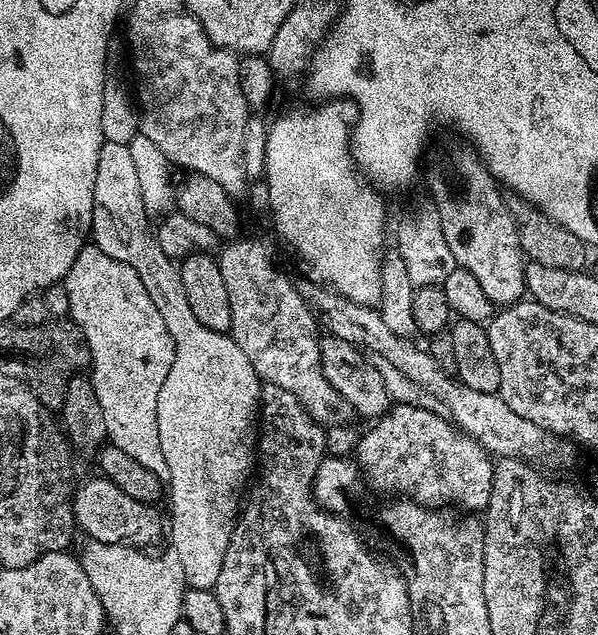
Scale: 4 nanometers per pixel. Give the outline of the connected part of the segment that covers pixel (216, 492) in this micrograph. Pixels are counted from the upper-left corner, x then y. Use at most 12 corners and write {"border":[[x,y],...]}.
{"border":[[103,142],[92,243],[174,342],[156,401],[168,535],[209,591],[256,463],[260,380],[196,321],[129,146]]}

